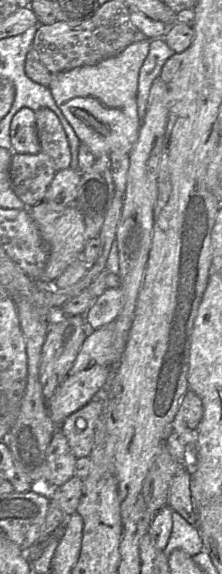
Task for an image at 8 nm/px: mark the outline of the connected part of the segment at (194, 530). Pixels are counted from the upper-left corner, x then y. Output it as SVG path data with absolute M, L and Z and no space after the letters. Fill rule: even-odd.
M172 513L172 532L164 553L169 557L174 550L182 550L190 556L202 552L203 541L197 526L188 523L179 513Z

